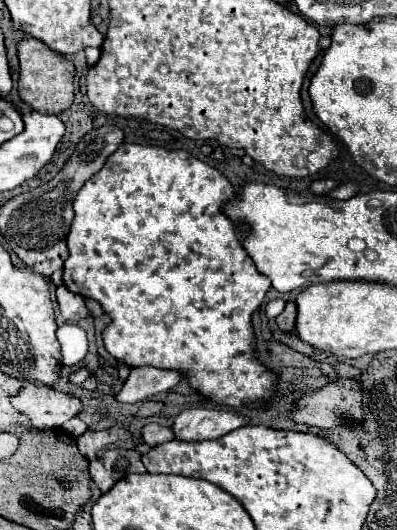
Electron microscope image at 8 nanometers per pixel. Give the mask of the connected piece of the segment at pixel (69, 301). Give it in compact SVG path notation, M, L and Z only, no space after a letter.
M60 285L56 289L56 299L58 299L58 305L60 305L60 315L66 319L66 321L78 321L78 319L84 319L84 317L90 317L86 305L84 305L84 299L80 295L74 295L70 293L64 285Z

